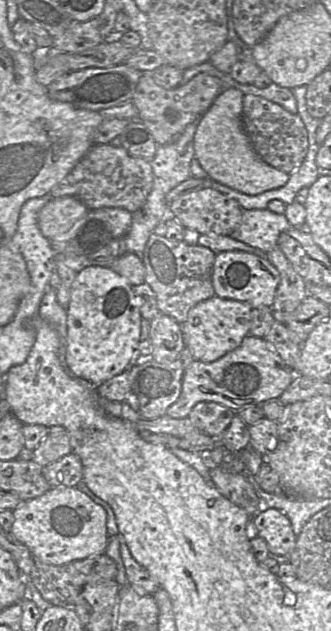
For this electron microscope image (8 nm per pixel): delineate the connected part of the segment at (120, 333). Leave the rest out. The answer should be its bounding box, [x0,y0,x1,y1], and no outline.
[66,267,141,388]

